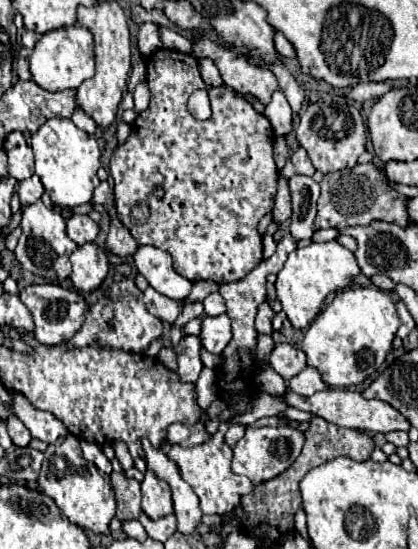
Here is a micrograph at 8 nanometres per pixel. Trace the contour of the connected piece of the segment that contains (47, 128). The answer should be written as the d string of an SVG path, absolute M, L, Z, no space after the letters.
M51 118L31 136L31 148L35 154L35 174L55 204L73 208L93 198L93 190L99 184L97 170L101 166L101 150L93 136L81 132L71 120Z

